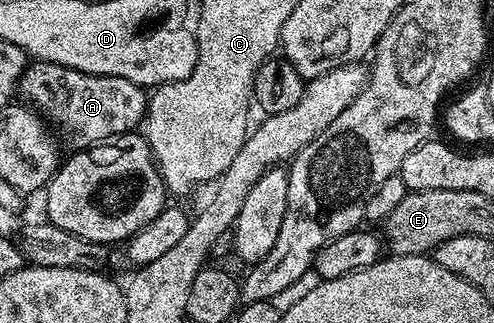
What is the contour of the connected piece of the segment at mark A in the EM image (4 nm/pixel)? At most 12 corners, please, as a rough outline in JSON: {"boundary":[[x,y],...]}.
{"boundary":[[30,61],[19,94],[69,148],[136,131],[146,87]]}

